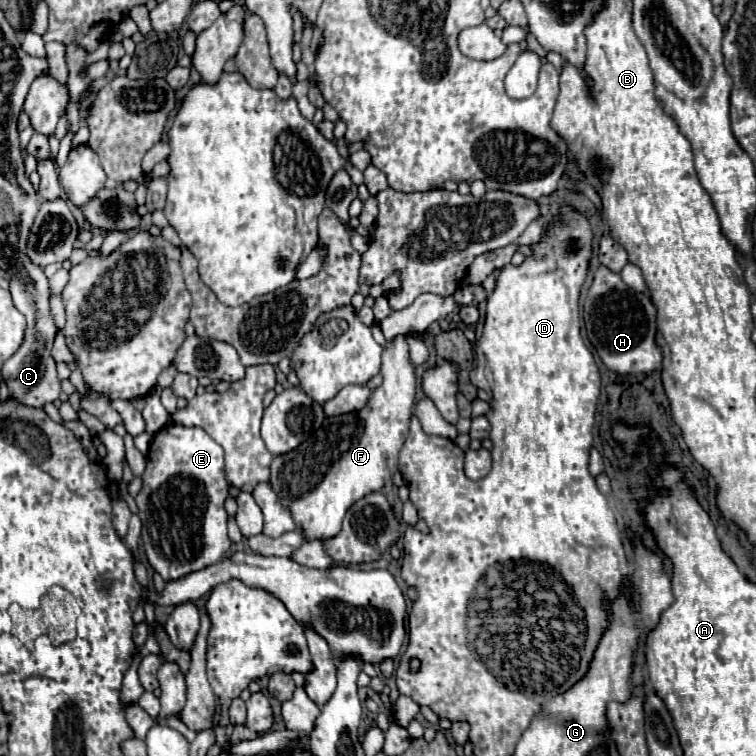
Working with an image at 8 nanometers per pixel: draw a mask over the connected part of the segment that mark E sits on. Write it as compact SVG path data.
M169 423L155 435L151 443L147 469L141 479L143 487L135 501L139 507L139 517L143 521L141 539L149 565L165 581L173 581L221 561L225 551L231 547L231 541L227 537L227 513L223 507L229 493L223 473L223 447L217 445L201 427L183 427L177 423Z

